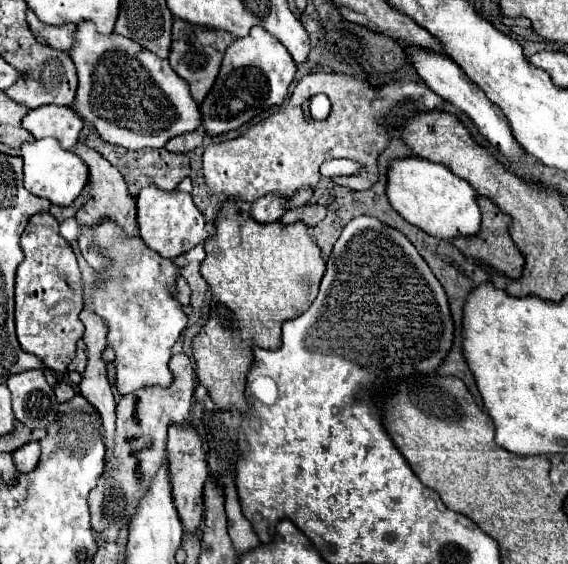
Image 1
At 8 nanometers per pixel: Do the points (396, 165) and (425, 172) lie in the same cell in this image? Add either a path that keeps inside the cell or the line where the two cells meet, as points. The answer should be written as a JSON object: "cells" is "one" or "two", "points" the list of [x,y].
{"cells":"one","points":[[405,166]]}

